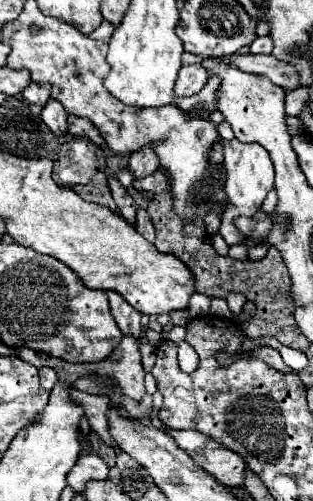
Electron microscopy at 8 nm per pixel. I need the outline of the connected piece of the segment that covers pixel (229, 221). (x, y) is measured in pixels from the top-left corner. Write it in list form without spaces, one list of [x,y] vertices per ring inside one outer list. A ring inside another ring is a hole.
[[[238,140],[222,144],[224,148],[224,166],[226,166],[226,196],[228,196],[228,210],[222,216],[220,234],[226,244],[240,244],[244,236],[234,226],[236,216],[254,216],[256,210],[262,206],[266,194],[274,188],[274,166],[270,154],[260,144],[240,144]]]

